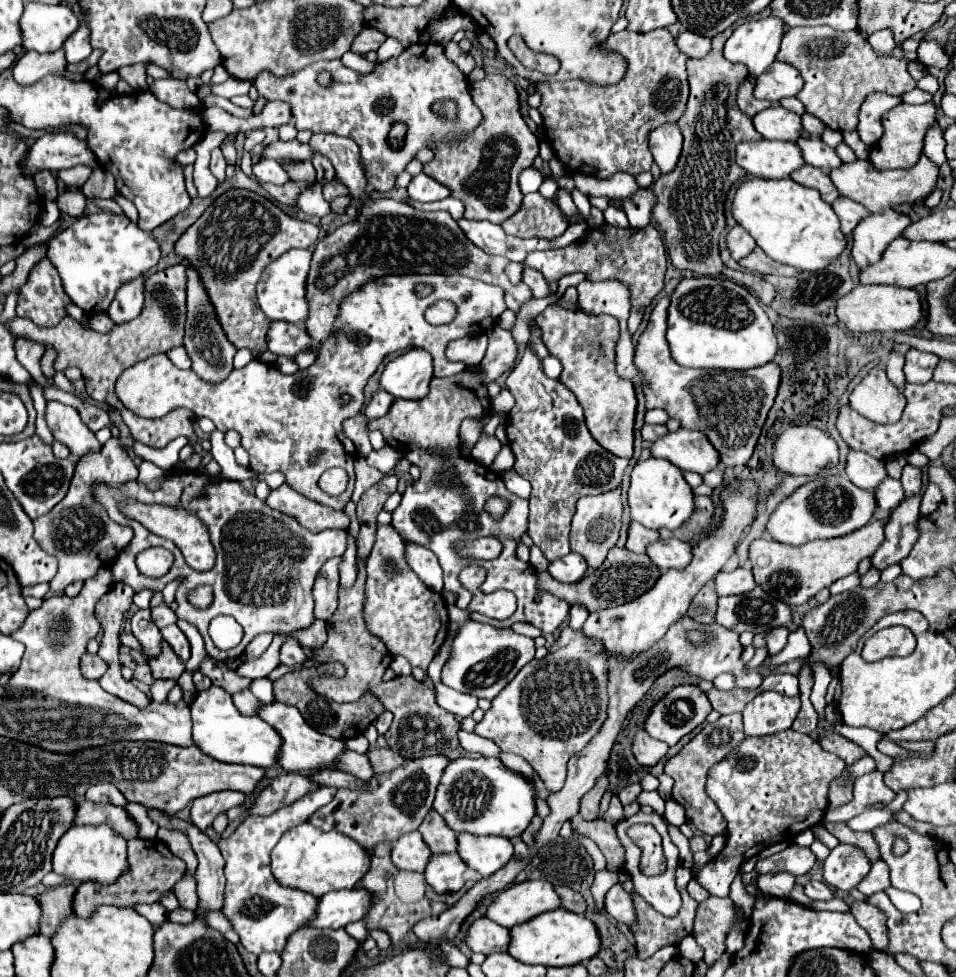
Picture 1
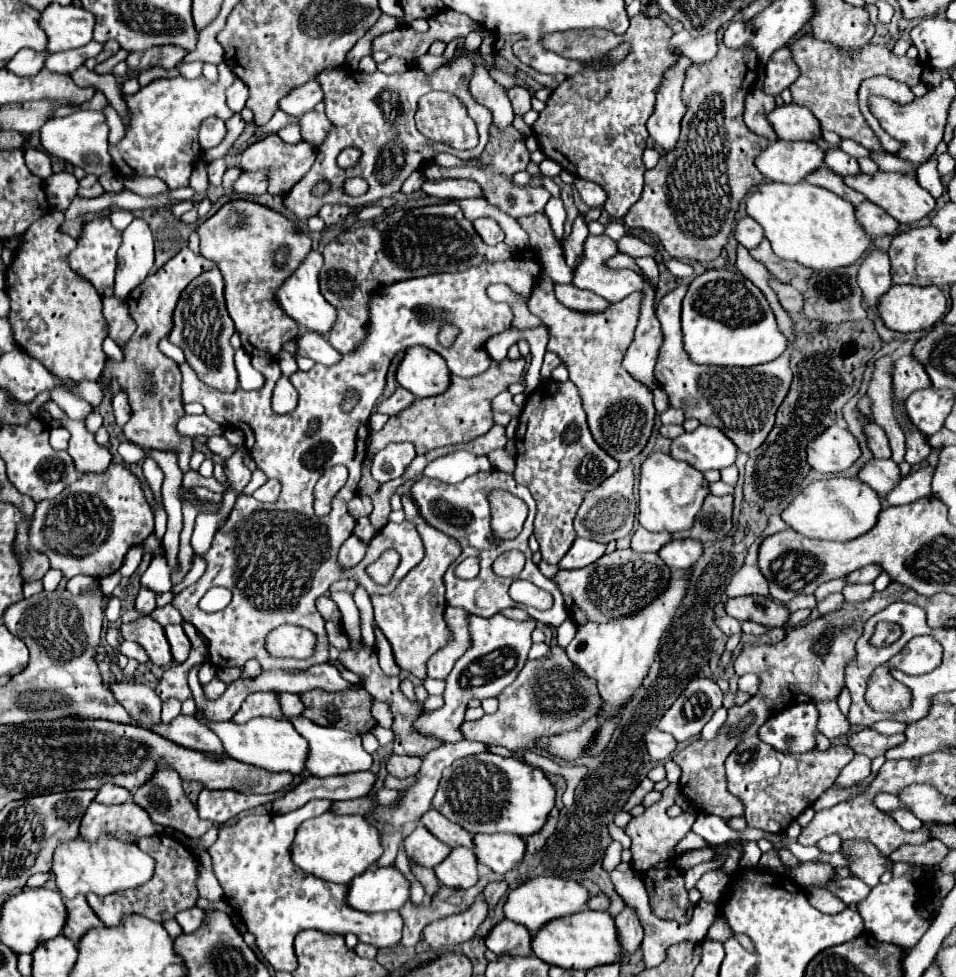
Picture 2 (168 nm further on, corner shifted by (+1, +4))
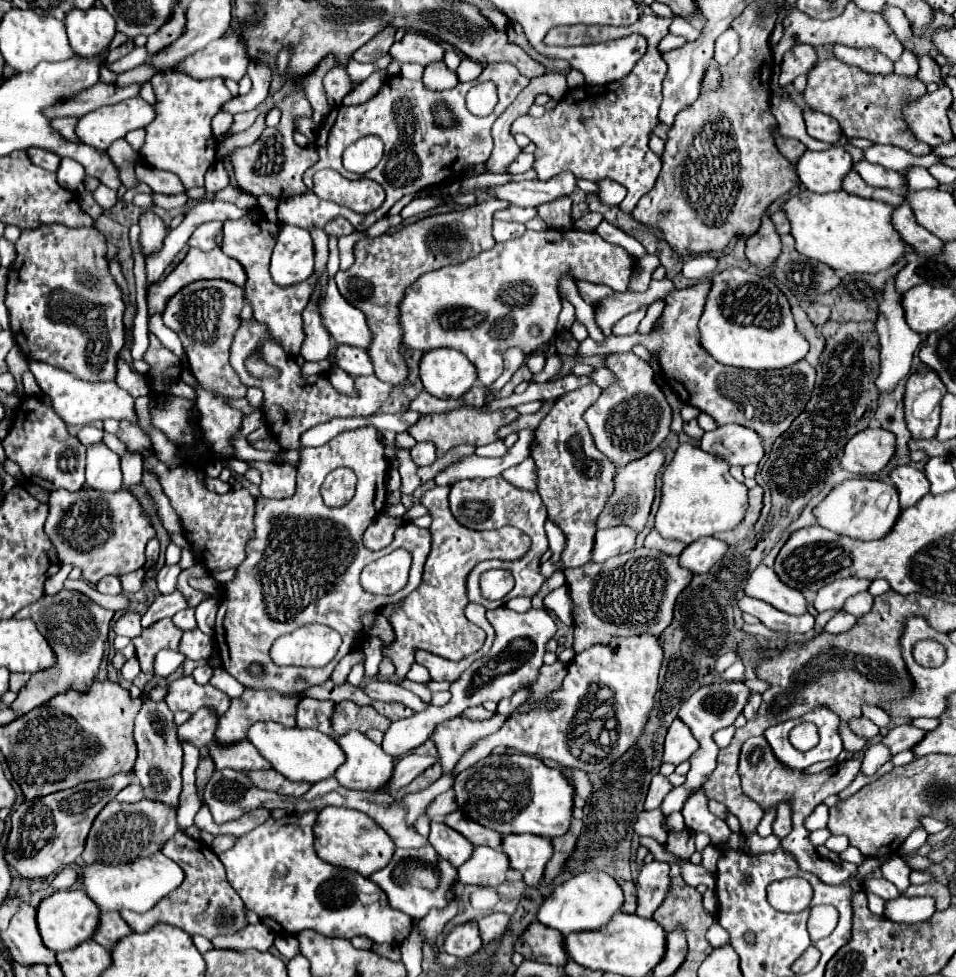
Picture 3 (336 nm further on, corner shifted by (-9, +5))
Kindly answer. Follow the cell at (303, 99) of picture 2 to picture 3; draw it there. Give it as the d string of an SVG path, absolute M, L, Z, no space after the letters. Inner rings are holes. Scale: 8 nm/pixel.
M333 67L323 77L323 87L327 93L327 101L331 107L341 105L341 99L351 91L351 81L343 67Z

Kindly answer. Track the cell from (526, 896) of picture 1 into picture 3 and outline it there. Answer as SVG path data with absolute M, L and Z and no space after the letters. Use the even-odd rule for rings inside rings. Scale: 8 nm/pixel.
M601 871L579 873L579 875L571 877L569 881L557 885L549 893L549 897L543 899L543 903L539 905L539 911L537 911L537 921L547 927L553 927L557 931L563 931L563 935L567 935L571 931L599 929L611 919L611 915L615 915L621 909L621 903L623 903L623 893L613 877L609 877L607 873L601 873Z

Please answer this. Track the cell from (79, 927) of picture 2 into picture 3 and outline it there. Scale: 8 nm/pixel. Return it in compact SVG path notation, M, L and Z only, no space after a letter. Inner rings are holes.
M101 911L99 915L99 925L93 933L93 941L99 943L105 949L111 949L121 937L133 933L129 929L129 925L121 919L121 915L117 911Z

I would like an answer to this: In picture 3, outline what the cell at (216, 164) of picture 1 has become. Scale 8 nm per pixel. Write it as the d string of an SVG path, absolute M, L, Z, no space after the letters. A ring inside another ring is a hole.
M221 161L215 163L215 167L211 167L211 171L207 171L205 175L205 191L207 195L215 195L217 191L225 189L229 185L229 173L225 169L225 165Z

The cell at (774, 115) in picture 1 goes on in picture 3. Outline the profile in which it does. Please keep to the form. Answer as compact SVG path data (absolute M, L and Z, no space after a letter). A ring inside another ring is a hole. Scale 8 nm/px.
M807 109L803 111L803 121L807 127L807 133L817 139L817 141L825 141L825 143L837 143L841 139L841 129L839 123L835 119L831 119L825 113Z

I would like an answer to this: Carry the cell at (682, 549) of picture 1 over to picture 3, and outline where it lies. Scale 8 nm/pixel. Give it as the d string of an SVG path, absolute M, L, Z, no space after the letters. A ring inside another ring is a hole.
M703 537L683 549L683 553L679 555L679 563L693 573L707 573L715 565L715 561L723 557L725 551L727 543L715 537Z

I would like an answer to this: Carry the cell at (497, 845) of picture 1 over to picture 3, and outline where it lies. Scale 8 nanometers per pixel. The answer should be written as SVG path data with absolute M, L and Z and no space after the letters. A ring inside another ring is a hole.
M508 834L503 837L501 849L507 855L511 869L521 871L525 883L537 887L545 863L553 855L551 841L533 834Z

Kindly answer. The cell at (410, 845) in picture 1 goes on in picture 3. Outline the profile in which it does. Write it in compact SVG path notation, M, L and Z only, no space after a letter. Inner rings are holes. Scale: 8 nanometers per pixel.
M439 819L431 821L429 843L437 851L437 855L441 859L447 859L453 867L463 865L471 857L471 851L473 851L473 845L463 835L459 835L457 831L447 827Z

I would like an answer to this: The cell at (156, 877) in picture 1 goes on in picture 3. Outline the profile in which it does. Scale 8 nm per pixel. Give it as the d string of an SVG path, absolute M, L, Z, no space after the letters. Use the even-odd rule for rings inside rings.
M177 831L173 835L173 839L163 843L161 853L167 855L169 859L173 859L183 869L185 879L179 885L179 889L165 895L151 911L143 913L143 915L135 915L133 911L119 911L121 917L127 921L127 925L135 933L143 933L143 931L151 929L155 923L171 923L189 935L199 933L199 935L211 939L211 935L235 933L247 925L245 913L243 913L245 905L239 899L239 895L231 889L219 857L207 845Z

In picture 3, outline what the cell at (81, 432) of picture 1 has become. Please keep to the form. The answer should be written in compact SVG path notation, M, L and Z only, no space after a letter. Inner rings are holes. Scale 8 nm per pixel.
M105 443L87 445L87 485L99 491L117 491L123 487L119 455Z

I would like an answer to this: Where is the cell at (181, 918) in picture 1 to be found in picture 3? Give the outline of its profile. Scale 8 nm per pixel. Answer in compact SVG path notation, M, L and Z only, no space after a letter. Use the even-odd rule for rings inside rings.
M257 923L257 925L247 925L245 929L233 933L233 935L217 935L211 939L213 947L219 949L219 947L235 947L237 951L243 951L243 949L259 949L259 951L267 951L271 947L275 939L275 933L263 925L263 923Z

